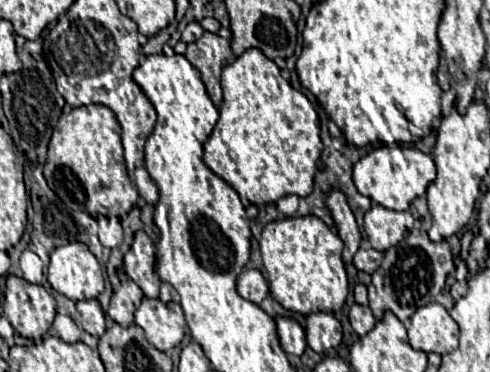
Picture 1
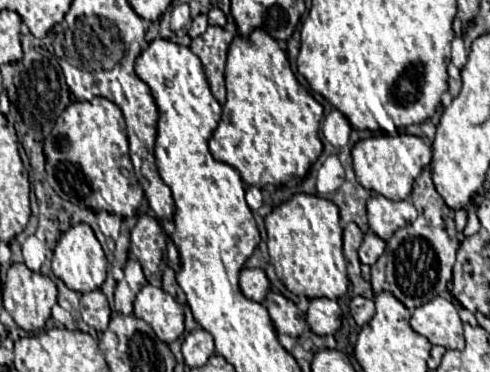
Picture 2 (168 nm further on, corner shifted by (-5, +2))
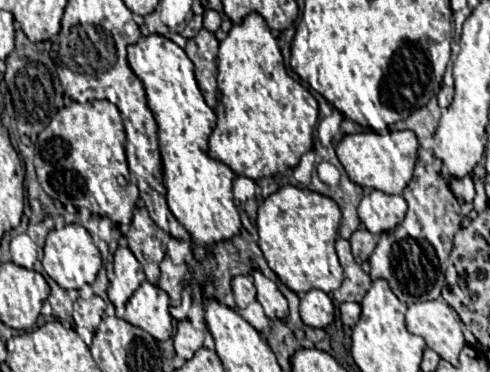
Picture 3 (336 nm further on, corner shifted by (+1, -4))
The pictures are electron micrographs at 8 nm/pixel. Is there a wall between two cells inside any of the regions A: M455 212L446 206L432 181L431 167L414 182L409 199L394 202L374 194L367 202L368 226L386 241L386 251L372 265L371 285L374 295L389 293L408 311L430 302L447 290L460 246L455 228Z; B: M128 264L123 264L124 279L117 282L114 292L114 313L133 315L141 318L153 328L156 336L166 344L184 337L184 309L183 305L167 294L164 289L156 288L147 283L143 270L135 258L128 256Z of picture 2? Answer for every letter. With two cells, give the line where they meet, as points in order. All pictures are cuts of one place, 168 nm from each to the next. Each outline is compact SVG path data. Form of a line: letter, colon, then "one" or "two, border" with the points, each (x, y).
A: two, border (409, 198), (417, 215), (408, 225), (398, 229), (387, 241)
B: two, border (146, 282), (133, 300), (133, 314)

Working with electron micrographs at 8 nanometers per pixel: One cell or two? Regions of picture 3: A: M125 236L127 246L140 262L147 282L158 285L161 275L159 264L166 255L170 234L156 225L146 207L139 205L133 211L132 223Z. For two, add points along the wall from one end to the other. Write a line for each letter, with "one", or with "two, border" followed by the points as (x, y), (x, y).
A: one

